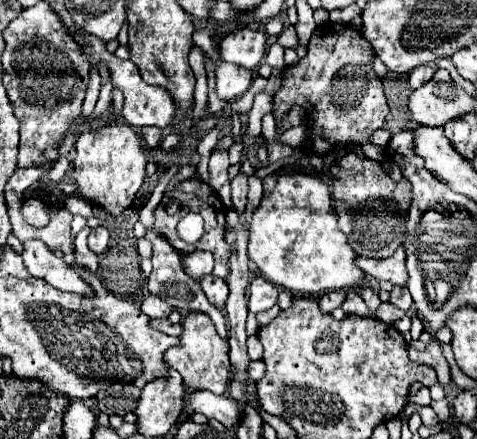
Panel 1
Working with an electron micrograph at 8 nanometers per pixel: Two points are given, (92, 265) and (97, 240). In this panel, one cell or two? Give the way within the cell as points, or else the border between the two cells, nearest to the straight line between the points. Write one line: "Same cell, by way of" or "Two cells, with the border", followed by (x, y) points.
Two cells, with the border (91, 230), (87, 238), (87, 244), (88, 247), (94, 253), (96, 253), (96, 255), (99, 256)

